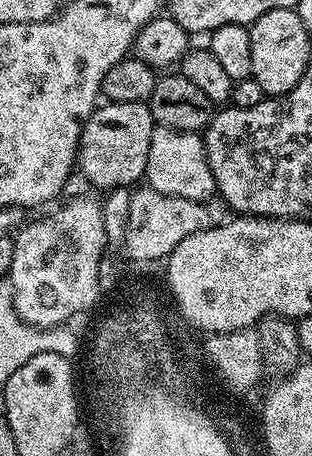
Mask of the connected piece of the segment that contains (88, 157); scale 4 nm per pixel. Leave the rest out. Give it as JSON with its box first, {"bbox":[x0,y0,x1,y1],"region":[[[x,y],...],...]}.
{"bbox":[76,102,156,190],"region":[[[102,102],[95,107],[92,115],[86,120],[82,128],[82,136],[78,139],[78,155],[76,168],[82,176],[94,188],[109,190],[111,188],[130,188],[137,185],[146,175],[146,163],[148,162],[148,146],[152,142],[152,134],[156,125],[149,107],[140,102],[120,102],[111,104]]]}

